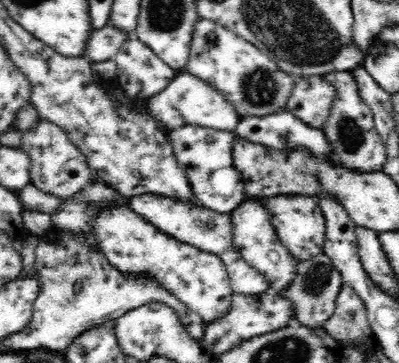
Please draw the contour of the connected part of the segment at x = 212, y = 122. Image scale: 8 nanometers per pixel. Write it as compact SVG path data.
M187 71L177 72L173 81L155 95L145 99L147 101L148 112L170 131L184 125L200 125L213 129L224 129L235 132L235 125L241 117L232 103L229 103L222 93L213 89L207 82L191 75Z

